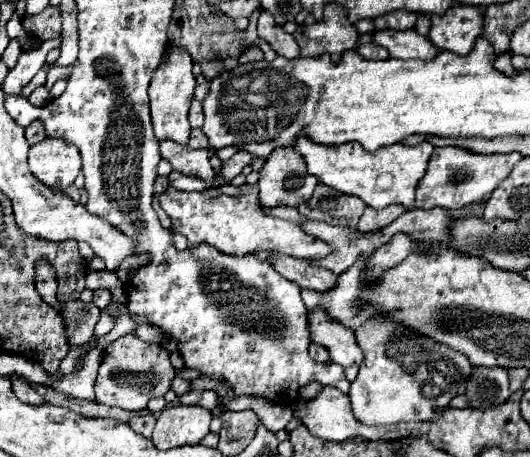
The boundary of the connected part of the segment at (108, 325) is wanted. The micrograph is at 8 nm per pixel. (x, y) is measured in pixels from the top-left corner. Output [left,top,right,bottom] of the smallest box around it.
[94,315,114,339]

